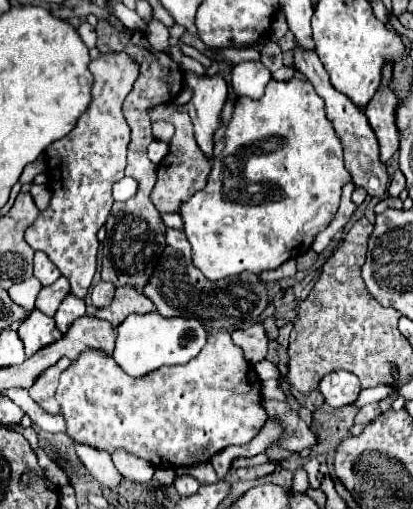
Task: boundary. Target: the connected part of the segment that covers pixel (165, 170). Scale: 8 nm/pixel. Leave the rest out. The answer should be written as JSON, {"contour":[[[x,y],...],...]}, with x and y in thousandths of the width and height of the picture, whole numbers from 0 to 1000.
{"contour":[[[385,204],[385,208],[366,208],[366,216],[356,224],[361,224],[366,240],[400,236],[424,248],[424,267],[409,283],[409,303],[395,310],[395,318],[380,330],[380,361],[370,369],[366,393],[390,420],[429,420],[438,397],[448,397],[448,389],[462,389],[462,381],[492,373],[492,365],[501,361],[501,350],[511,338],[511,318],[482,299],[482,287],[467,271],[462,232],[448,212],[433,216],[433,212],[419,212],[414,204]]]}

